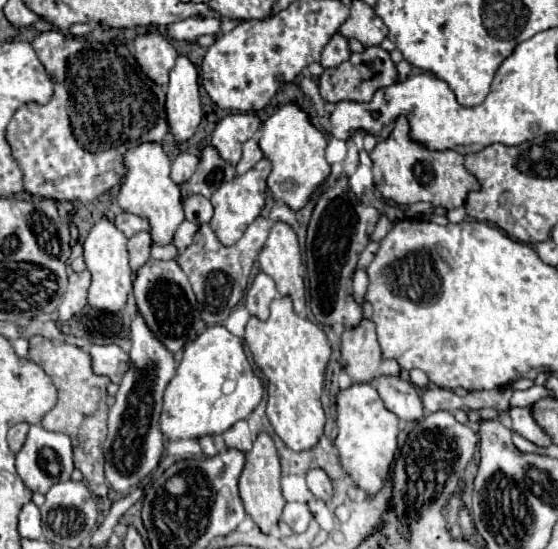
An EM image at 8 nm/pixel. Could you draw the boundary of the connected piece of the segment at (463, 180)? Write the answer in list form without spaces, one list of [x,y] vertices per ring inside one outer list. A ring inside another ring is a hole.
[[[399,117],[395,123],[393,133],[389,139],[377,141],[377,147],[371,151],[371,161],[373,161],[373,177],[375,185],[381,191],[381,195],[387,201],[393,201],[397,205],[411,205],[417,201],[429,201],[435,207],[445,207],[445,209],[455,209],[465,203],[465,197],[469,191],[477,191],[479,183],[477,179],[463,167],[463,155],[457,151],[429,151],[409,139],[409,123],[405,117]]]

